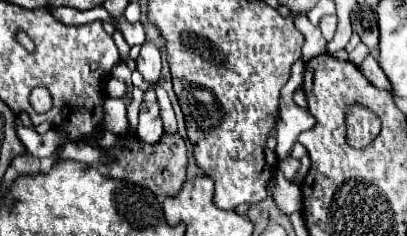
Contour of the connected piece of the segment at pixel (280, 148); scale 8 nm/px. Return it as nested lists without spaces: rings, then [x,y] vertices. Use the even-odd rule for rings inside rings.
[[[301,59],[294,63],[290,78],[280,93],[280,116],[278,116],[278,124],[276,124],[276,134],[278,134],[276,154],[280,158],[290,154],[290,146],[294,146],[300,132],[304,132],[316,124],[310,110],[298,108],[293,100],[293,93],[303,83],[304,68],[305,63]]]

